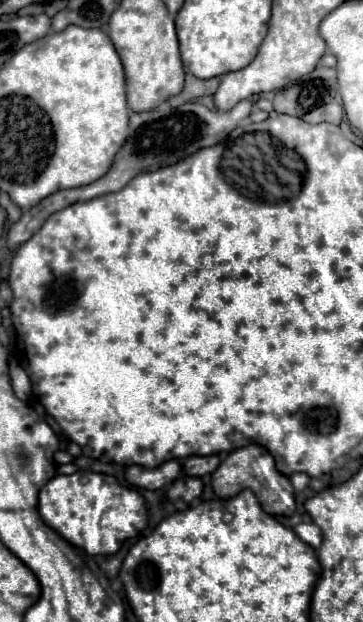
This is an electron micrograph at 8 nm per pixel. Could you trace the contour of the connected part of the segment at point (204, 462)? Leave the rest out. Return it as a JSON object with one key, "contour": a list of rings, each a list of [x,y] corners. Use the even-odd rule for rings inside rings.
{"contour":[[[190,456],[182,462],[182,470],[186,472],[186,476],[204,476],[216,470],[216,466],[220,464],[218,456]]]}

